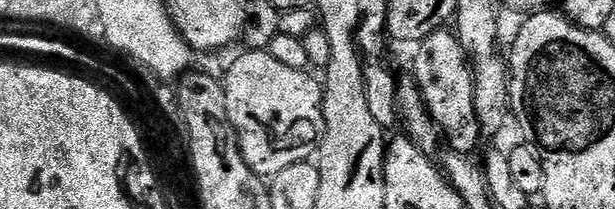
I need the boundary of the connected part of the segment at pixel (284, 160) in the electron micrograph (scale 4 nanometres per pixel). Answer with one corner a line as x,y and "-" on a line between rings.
247,50
229,71
225,79
229,114
245,141
246,162
255,172
282,174
289,166
310,161
320,151
320,144
326,134
326,120
323,113
325,88
309,73
310,71
304,69
285,66
285,63
279,62
275,55
267,50

